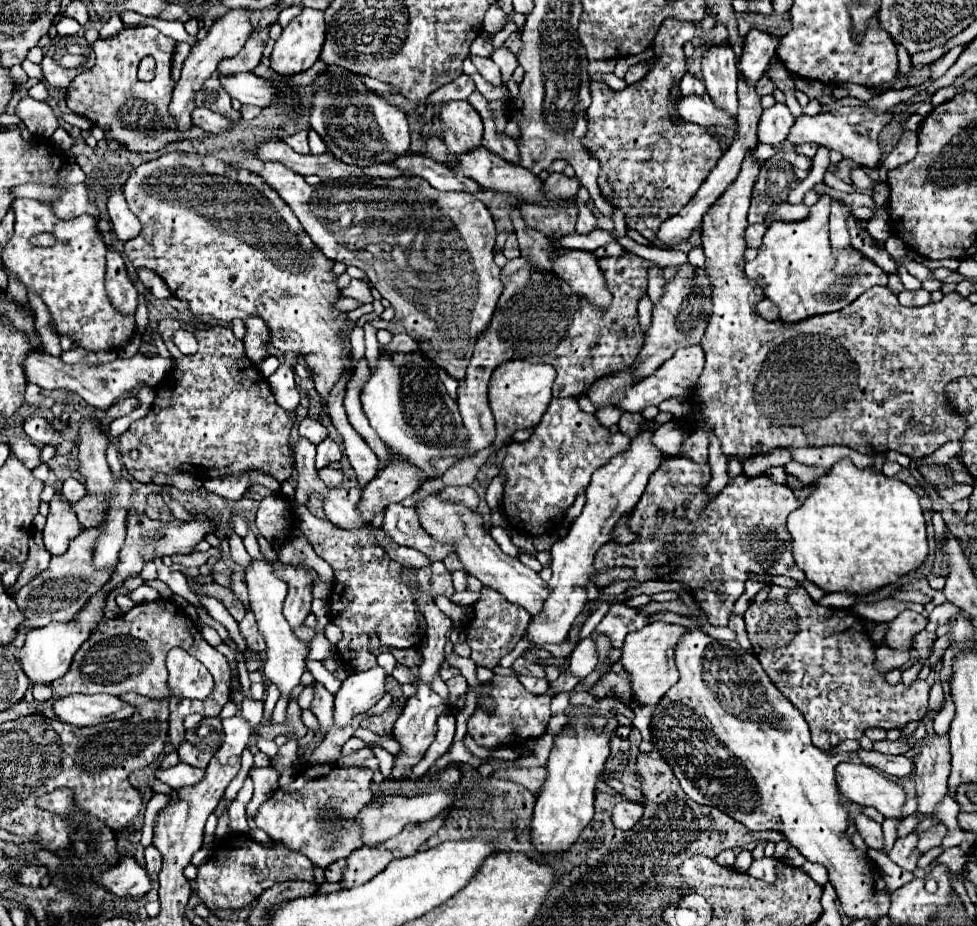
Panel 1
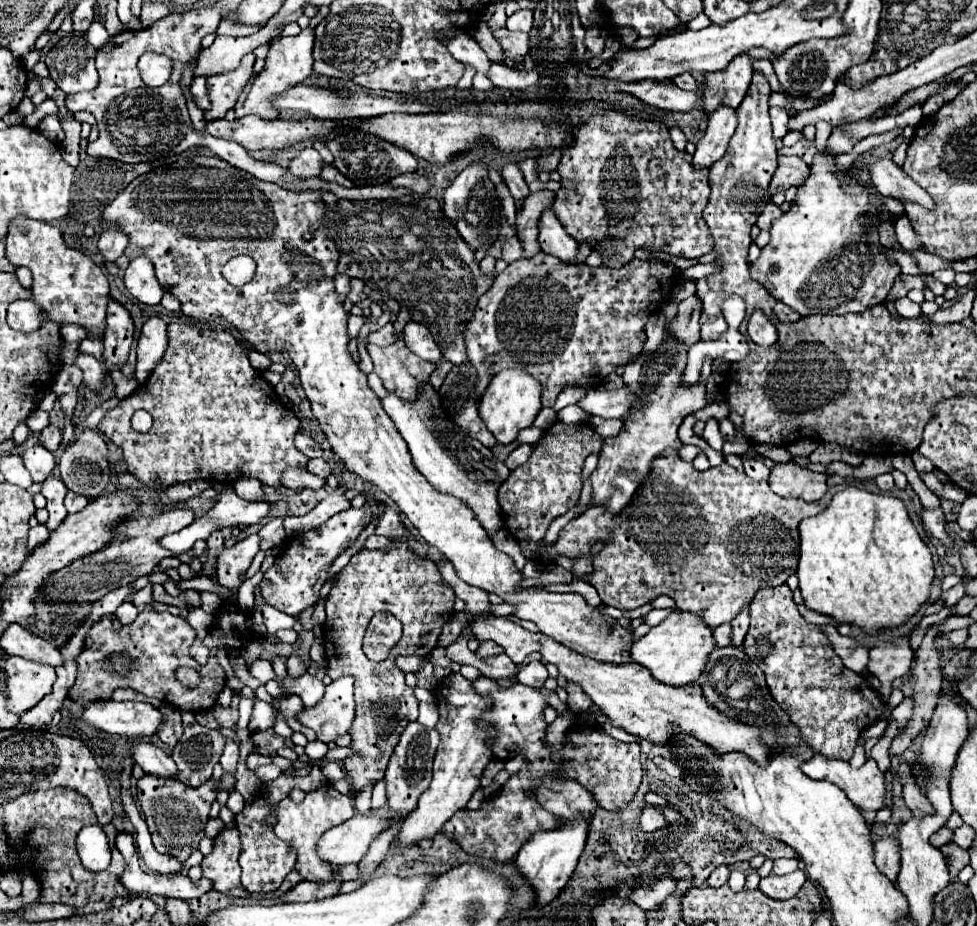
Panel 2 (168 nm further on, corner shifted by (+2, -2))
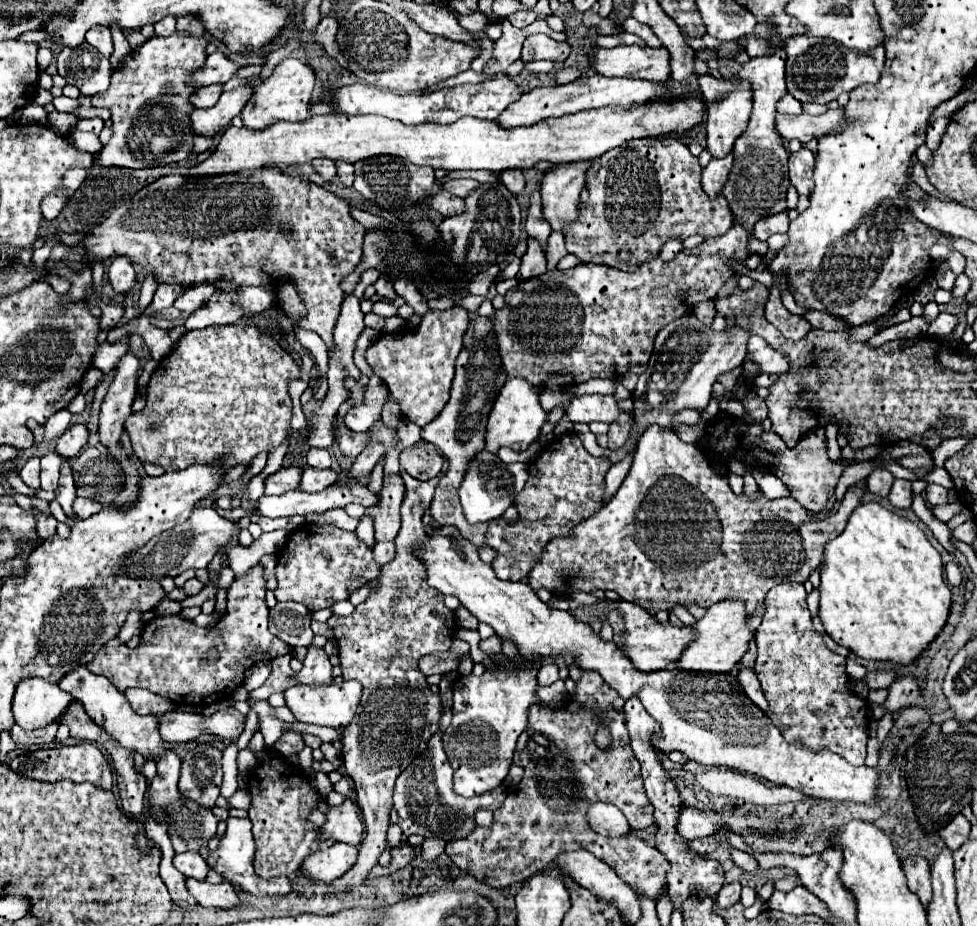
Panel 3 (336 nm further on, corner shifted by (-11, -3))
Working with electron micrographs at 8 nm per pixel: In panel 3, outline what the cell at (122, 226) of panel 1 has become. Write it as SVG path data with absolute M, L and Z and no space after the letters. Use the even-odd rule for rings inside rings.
M115 256L111 268L109 268L109 282L113 286L115 292L125 294L133 288L135 284L135 270L131 260L127 260L127 256Z

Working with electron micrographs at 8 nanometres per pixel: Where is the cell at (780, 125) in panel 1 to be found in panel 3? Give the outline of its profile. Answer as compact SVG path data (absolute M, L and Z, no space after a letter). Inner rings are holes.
M785 94L785 96L779 100L779 104L777 104L777 112L779 112L779 114L789 114L789 116L793 116L793 114L801 114L803 108L801 108L799 100L795 100L791 94Z

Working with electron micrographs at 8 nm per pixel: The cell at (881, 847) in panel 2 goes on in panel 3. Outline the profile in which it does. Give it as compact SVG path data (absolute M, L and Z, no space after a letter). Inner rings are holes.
M907 858L901 864L905 876L907 876L907 886L911 892L915 892L921 900L923 906L931 902L931 880L929 880L929 862L925 858Z

